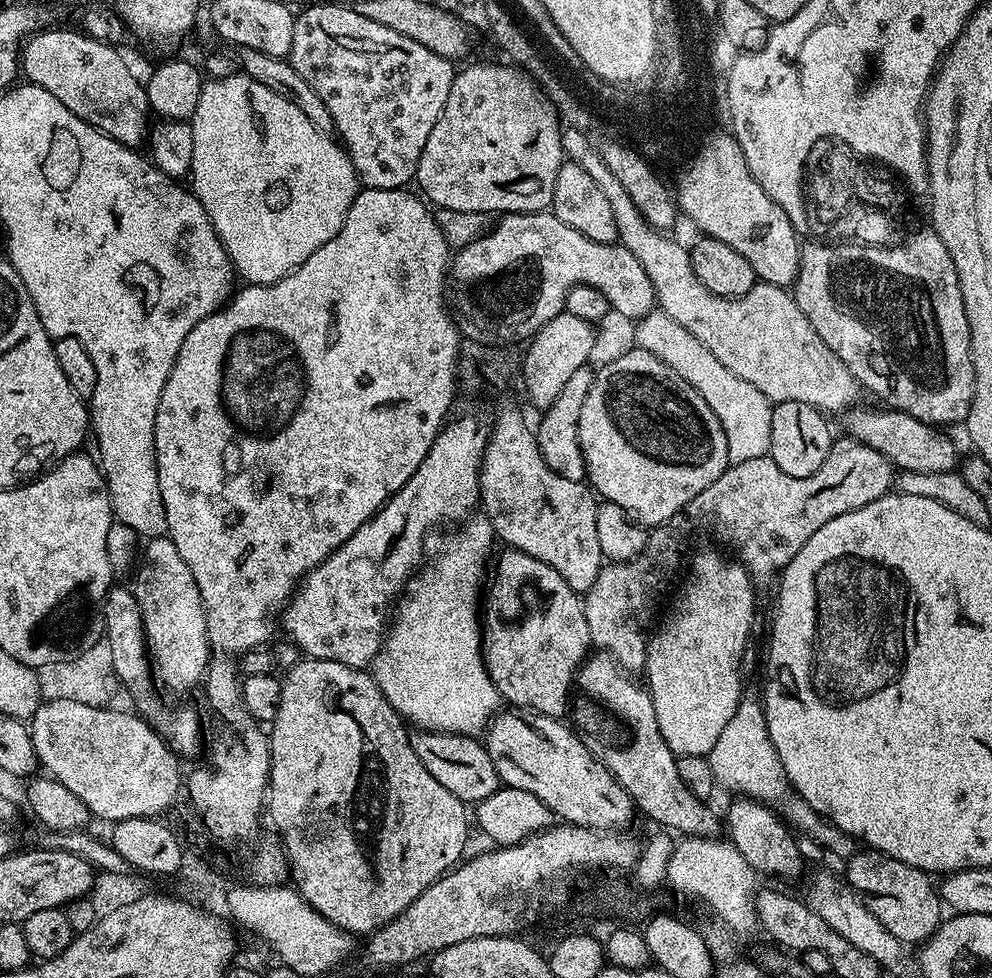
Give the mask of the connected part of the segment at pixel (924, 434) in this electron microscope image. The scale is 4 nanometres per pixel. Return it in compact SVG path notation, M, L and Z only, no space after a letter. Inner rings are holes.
M887 406L880 410L849 409L843 413L844 428L849 437L878 450L900 472L917 472L918 474L942 474L954 472L958 468L956 444L947 436L947 431L939 427L923 424L905 412L897 412Z

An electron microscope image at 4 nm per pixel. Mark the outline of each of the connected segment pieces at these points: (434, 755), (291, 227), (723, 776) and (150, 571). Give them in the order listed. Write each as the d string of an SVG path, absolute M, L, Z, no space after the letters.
M416 730L410 735L410 746L414 746L414 754L418 754L422 766L430 770L430 775L441 786L446 786L446 790L450 790L450 794L454 794L454 798L461 800L465 806L482 803L502 787L487 747L475 736L462 736L459 732Z
M243 74L216 79L208 78L205 79L202 86L202 94L198 98L198 110L194 110L190 123L194 134L190 191L193 196L200 199L200 205L206 210L226 254L232 260L232 267L239 279L241 276L248 284L278 282L283 276L290 275L298 266L302 266L302 262L306 262L306 258L310 258L310 254L314 254L314 250L318 250L318 246L326 246L326 242L330 242L330 238L334 238L334 234L338 234L338 230L342 230L342 222L346 222L346 214L362 185L356 176L348 153L329 133L319 132L314 126L314 122L310 122L310 118L306 118L306 114L302 114L302 110L298 110L298 106L286 102L286 98L274 94L274 90L261 86L260 83L254 82L254 78Z
M744 694L744 695L741 695L741 697L740 697L740 701L739 701L739 702L738 702L738 710L734 710L734 718L730 718L730 722L726 722L726 730L722 730L722 734L721 734L721 735L720 735L720 736L719 736L719 737L718 737L718 742L714 742L714 750L710 750L710 751L709 751L709 752L708 752L708 755L707 755L707 758L708 758L708 761L709 761L709 762L710 762L710 770L711 770L711 771L712 771L712 773L713 773L713 774L714 774L714 778L715 778L715 779L716 779L716 782L717 782L717 785L719 785L719 787L720 787L720 788L721 788L721 789L722 789L722 788L723 788L723 787L724 787L724 788L725 788L725 790L726 790L726 791L728 791L728 792L736 792L736 793L732 793L732 794L735 794L735 795L736 795L736 796L737 796L737 797L740 797L740 798L747 798L747 799L749 799L749 800L759 800L759 801L760 801L760 803L762 803L762 804L766 804L766 805L769 805L769 806L776 806L776 803L778 803L778 802L779 802L779 800L784 800L784 799L786 799L786 798L787 798L787 796L788 796L788 792L789 792L789 796L790 796L790 798L789 798L789 800L788 800L788 801L786 801L786 802L785 802L785 804L784 804L784 806L785 806L785 808L784 808L784 812L785 812L785 813L784 813L784 812L783 812L783 815L784 815L784 816L785 816L785 817L787 817L787 818L786 818L786 820L787 820L787 823L788 823L788 824L789 824L789 825L791 825L791 827L792 827L792 828L793 828L793 829L795 829L795 831L796 831L796 832L797 832L797 833L799 833L799 835L800 835L800 836L801 836L801 837L808 837L808 838L810 838L810 839L812 839L812 840L813 840L813 841L814 841L814 842L816 842L816 843L817 843L817 844L818 844L818 845L820 845L820 846L822 846L822 847L825 847L825 848L826 848L826 850L828 850L828 851L834 851L834 852L835 852L835 854L838 854L838 855L840 855L840 856L843 856L843 857L845 857L845 858L847 858L847 857L849 857L849 856L852 856L852 855L853 855L853 854L855 854L855 852L856 852L856 851L858 851L858 841L857 841L857 839L856 839L856 837L855 837L855 836L851 836L851 835L850 835L850 834L846 834L846 833L845 833L845 832L844 832L844 831L843 831L843 830L841 830L841 829L840 829L840 828L836 828L836 827L835 827L835 826L833 826L833 825L832 825L832 823L830 823L830 822L829 822L829 821L828 821L828 820L826 820L826 819L824 819L824 817L822 817L822 816L820 816L820 815L818 815L818 814L817 814L817 812L816 812L816 811L814 811L814 810L813 810L813 809L812 809L812 808L811 808L811 806L810 806L810 805L808 805L808 803L807 803L807 802L805 802L805 801L804 801L804 800L803 800L803 798L802 798L802 797L800 797L800 796L798 796L798 795L795 795L795 794L792 794L792 795L790 795L790 785L789 785L789 782L788 782L788 776L787 776L787 774L785 774L785 773L784 773L784 767L783 767L783 766L782 766L782 762L781 762L781 761L780 761L780 759L779 759L779 758L778 758L778 754L777 754L777 753L776 753L776 751L775 751L775 750L774 750L774 746L773 746L773 745L772 745L772 739L771 739L771 738L770 738L770 734L769 734L769 733L768 733L768 727L767 727L767 726L766 726L766 714L765 714L765 713L764 713L764 705L763 705L763 703L761 703L761 701L760 701L760 700L759 700L759 699L757 699L757 697L756 697L756 700L755 700L755 698L754 698L754 697L752 697L752 696L748 696L748 694Z
M167 535L154 536L143 545L142 559L135 569L136 601L144 623L144 638L148 642L155 675L168 688L184 692L203 681L208 671L210 645L206 634L206 614L198 582L190 574L190 566L182 562L182 554Z

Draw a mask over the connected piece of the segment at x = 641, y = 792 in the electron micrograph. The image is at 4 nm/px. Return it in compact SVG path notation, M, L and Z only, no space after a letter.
M607 654L589 655L574 681L574 691L570 696L571 727L577 738L587 746L590 754L614 774L614 778L630 794L632 803L641 813L645 812L661 829L671 830L681 837L710 836L719 837L722 832L722 820L716 817L716 812L711 808L708 800L699 800L690 790L686 790L686 782L678 778L678 757L672 753L670 746L662 738L662 730L658 730L658 718L654 714L654 702L652 694L643 683L635 680L635 675L629 674L620 667L620 663Z

